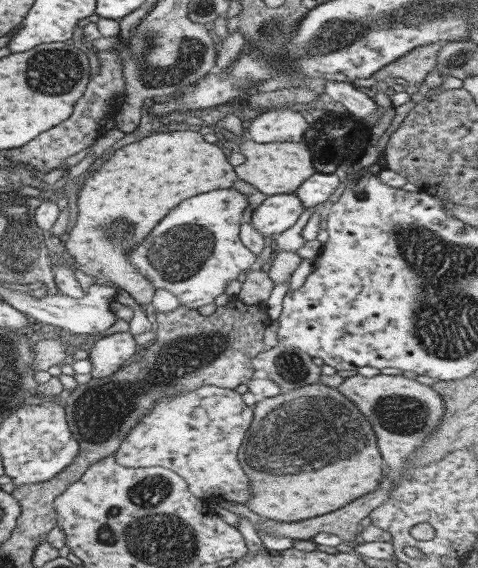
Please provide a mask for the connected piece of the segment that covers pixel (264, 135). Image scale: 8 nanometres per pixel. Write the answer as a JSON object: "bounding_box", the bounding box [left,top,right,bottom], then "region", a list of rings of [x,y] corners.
{"bounding_box":[247,106,310,144],"region":[[[288,106],[284,109],[268,109],[266,112],[259,114],[259,116],[250,121],[247,133],[251,140],[261,144],[293,143],[303,142],[303,134],[309,127],[310,124],[305,121],[301,111]]]}

